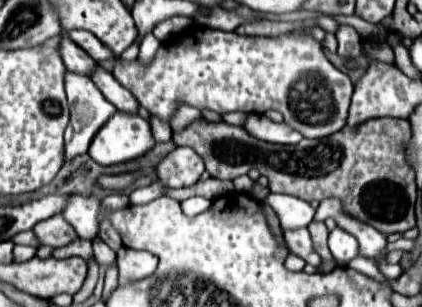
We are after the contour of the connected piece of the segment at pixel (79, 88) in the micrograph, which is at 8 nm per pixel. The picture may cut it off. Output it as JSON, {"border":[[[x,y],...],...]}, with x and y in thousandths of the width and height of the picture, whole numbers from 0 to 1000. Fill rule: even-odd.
{"border":[[[166,238],[152,244],[152,283],[166,336],[166,401],[152,433],[152,524],[166,524],[185,505],[199,505],[213,479],[218,446],[232,433],[232,420],[270,375],[270,342],[246,322],[237,290],[218,270],[213,251],[194,251],[194,238]]]}

